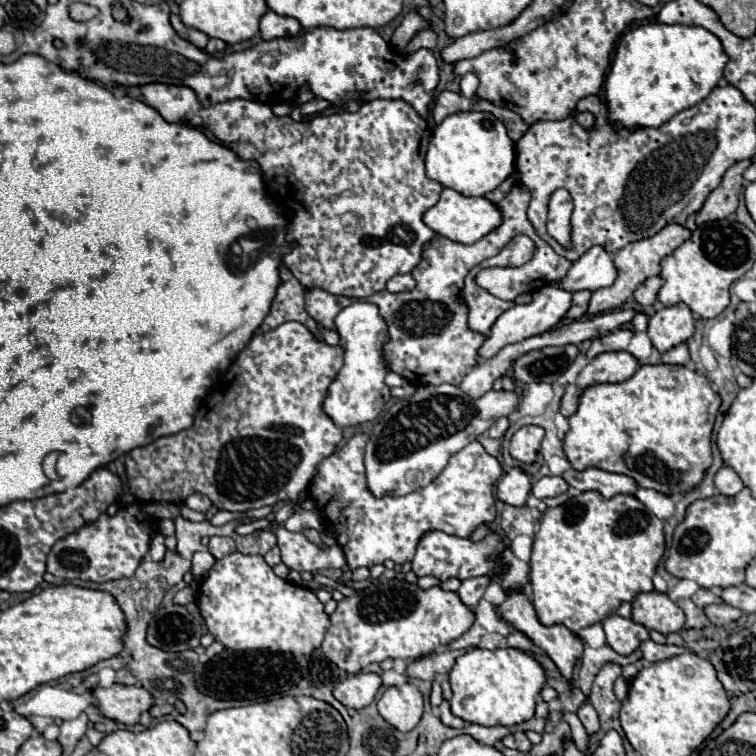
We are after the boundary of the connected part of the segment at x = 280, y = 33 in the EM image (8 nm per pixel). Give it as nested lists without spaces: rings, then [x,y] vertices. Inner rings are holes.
[[[267,11],[261,17],[261,37],[263,39],[277,39],[277,37],[291,37],[303,31],[301,23],[293,17],[279,15],[275,11]]]

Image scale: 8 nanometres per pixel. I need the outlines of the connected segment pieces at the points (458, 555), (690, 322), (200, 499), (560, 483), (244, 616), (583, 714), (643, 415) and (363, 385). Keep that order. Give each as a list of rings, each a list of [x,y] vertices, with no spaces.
[[[427,531],[419,539],[415,557],[411,561],[411,569],[417,577],[433,575],[439,581],[445,581],[449,577],[463,579],[463,575],[489,575],[493,573],[493,579],[497,579],[497,573],[503,569],[501,553],[507,549],[503,537],[495,531],[485,535],[481,541],[471,541],[463,537],[455,537],[443,531]]]
[[[683,303],[663,307],[649,317],[647,335],[659,353],[667,353],[679,343],[685,343],[693,333],[695,317],[691,309]]]
[[[199,493],[187,497],[187,499],[185,499],[185,505],[191,507],[191,509],[195,509],[195,511],[201,511],[201,513],[207,513],[207,511],[213,507],[213,503],[211,503],[205,495],[199,495]]]
[[[549,475],[549,477],[541,477],[535,481],[533,485],[533,495],[539,497],[539,499],[545,499],[545,497],[557,497],[561,493],[565,493],[569,489],[567,481],[563,477],[555,477],[555,475]]]
[[[239,551],[219,559],[211,567],[209,575],[197,591],[197,607],[201,617],[205,619],[207,631],[215,637],[215,641],[231,651],[263,649],[275,653],[291,653],[293,657],[309,655],[311,651],[321,647],[323,637],[331,625],[323,603],[311,589],[277,577],[261,555],[243,555]]]
[[[589,701],[581,703],[581,707],[577,709],[577,717],[581,719],[581,723],[585,725],[589,735],[599,729],[599,717],[597,717],[597,713],[595,713],[595,709],[593,709],[593,705]]]
[[[641,365],[635,371],[635,375],[629,377],[627,381],[591,385],[583,391],[583,395],[579,397],[577,411],[569,417],[569,431],[563,439],[563,451],[565,451],[569,463],[575,471],[583,471],[587,467],[597,467],[597,469],[603,469],[603,471],[629,475],[645,489],[655,489],[655,491],[661,491],[661,493],[667,493],[667,495],[677,495],[681,491],[687,493],[697,483],[701,483],[705,469],[709,469],[709,465],[711,465],[711,431],[713,431],[713,423],[715,423],[715,415],[717,415],[719,405],[721,405],[721,397],[711,389],[711,383],[707,381],[705,375],[701,375],[697,371],[691,371],[687,367],[679,367],[679,365]]]
[[[355,301],[335,317],[335,329],[339,335],[339,345],[345,349],[345,363],[337,379],[329,387],[323,409],[337,427],[351,427],[373,421],[381,413],[381,395],[383,407],[391,397],[389,387],[385,385],[385,375],[391,369],[383,353],[387,341],[391,339],[387,337],[387,323],[379,315],[377,305],[367,301]]]

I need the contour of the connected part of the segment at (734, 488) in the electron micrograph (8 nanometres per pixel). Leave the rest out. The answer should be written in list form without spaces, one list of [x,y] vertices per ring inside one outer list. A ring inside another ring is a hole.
[[[723,465],[723,467],[717,471],[713,483],[717,485],[719,493],[723,493],[723,495],[735,495],[735,493],[739,493],[739,491],[745,487],[743,481],[739,479],[739,475],[737,475],[731,467],[727,467],[727,465]]]

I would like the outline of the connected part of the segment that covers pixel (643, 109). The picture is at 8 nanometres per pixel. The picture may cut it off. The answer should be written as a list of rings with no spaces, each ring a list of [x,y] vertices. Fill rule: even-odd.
[[[647,23],[631,29],[619,39],[605,79],[609,117],[617,127],[659,127],[675,113],[703,101],[717,87],[727,61],[721,41],[703,27]]]

